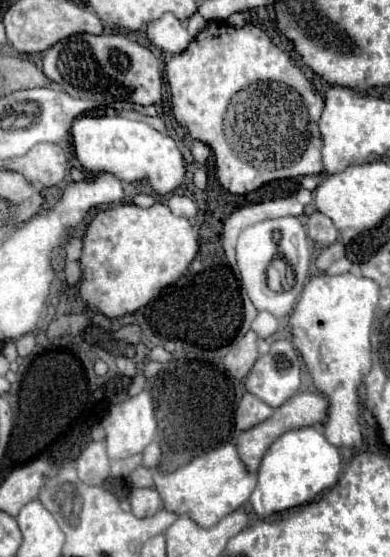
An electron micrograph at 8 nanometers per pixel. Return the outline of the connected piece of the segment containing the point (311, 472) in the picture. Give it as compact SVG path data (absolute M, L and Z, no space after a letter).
M298 428L282 434L264 454L258 468L258 486L250 496L250 504L258 516L272 516L296 508L300 504L312 502L322 490L332 488L338 482L342 470L340 452L326 436L314 428Z

